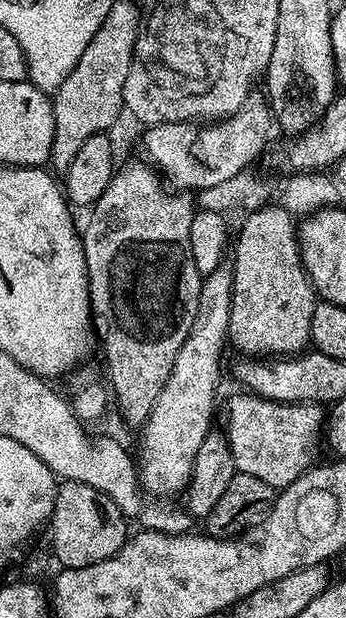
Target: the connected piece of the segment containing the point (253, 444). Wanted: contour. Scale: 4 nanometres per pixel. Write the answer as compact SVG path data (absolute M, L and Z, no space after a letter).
M241 393L234 395L226 403L226 427L224 434L232 449L234 470L239 475L251 475L264 481L264 485L281 489L292 485L305 471L315 466L318 455L318 439L324 435L324 411L317 403L277 403L271 399L261 399L258 395Z

